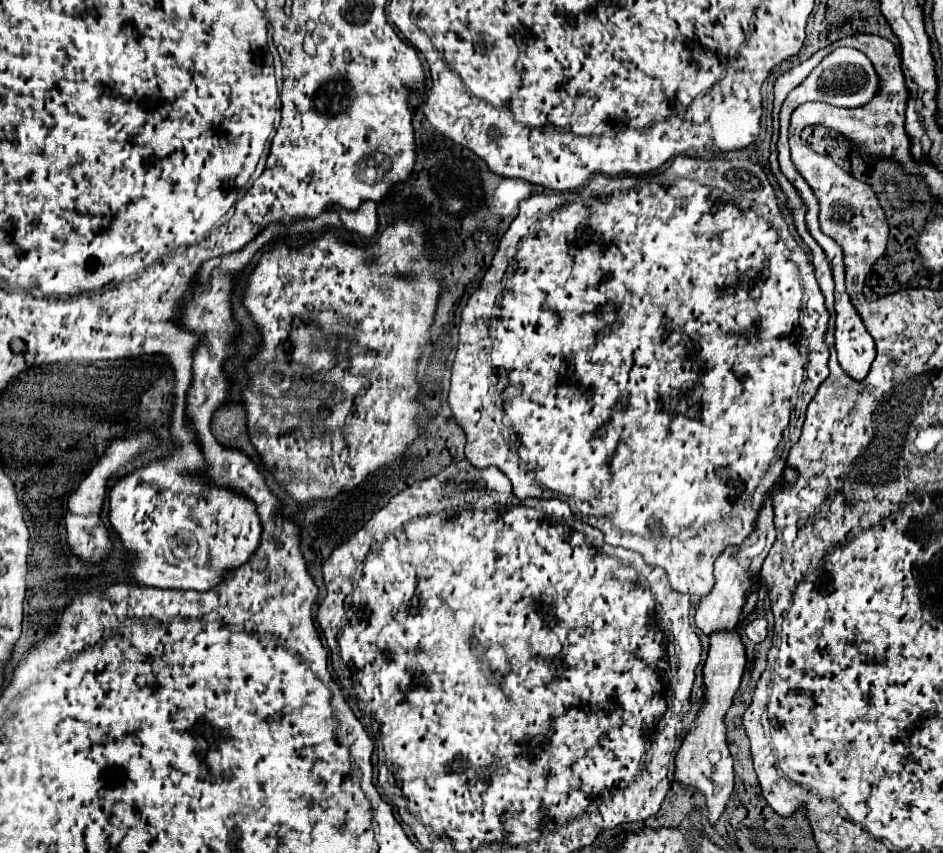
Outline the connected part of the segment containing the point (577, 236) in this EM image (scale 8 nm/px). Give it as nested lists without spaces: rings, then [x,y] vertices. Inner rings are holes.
[[[677,156],[673,164],[659,174],[653,172],[645,176],[595,178],[581,190],[531,196],[521,202],[519,214],[507,232],[499,242],[499,250],[493,256],[493,262],[485,272],[481,286],[469,298],[461,314],[449,406],[467,436],[467,460],[479,470],[487,468],[489,464],[501,468],[511,480],[517,498],[565,498],[565,502],[571,502],[571,510],[579,508],[581,514],[573,510],[579,520],[587,520],[605,534],[607,544],[635,550],[647,564],[661,566],[667,572],[673,590],[699,598],[707,596],[715,586],[713,562],[727,546],[743,544],[755,530],[761,506],[767,494],[773,490],[773,484],[769,486],[769,470],[777,462],[777,446],[781,446],[781,442],[785,440],[789,454],[789,448],[793,444],[793,440],[787,440],[791,434],[791,416],[795,414],[797,440],[805,420],[807,404],[813,400],[819,386],[829,376],[829,348],[825,344],[829,314],[813,274],[813,264],[809,262],[805,250],[791,236],[773,186],[769,184],[763,168],[749,160],[727,160],[717,156],[707,160],[699,156]],[[657,178],[677,180],[667,184],[667,180]],[[599,312],[605,316],[601,316],[601,322],[593,324],[593,316]],[[493,378],[497,380],[497,422],[493,422]]]

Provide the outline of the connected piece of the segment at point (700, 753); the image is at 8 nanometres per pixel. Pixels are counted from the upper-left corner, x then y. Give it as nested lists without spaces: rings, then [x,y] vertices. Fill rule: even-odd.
[[[737,630],[725,632],[725,634],[713,634],[709,640],[709,652],[707,660],[703,664],[703,682],[707,686],[705,690],[705,708],[701,714],[697,714],[691,722],[691,728],[677,752],[675,758],[675,782],[681,784],[683,790],[701,792],[705,796],[707,804],[707,820],[709,824],[715,824],[719,816],[723,814],[729,796],[733,792],[735,774],[733,774],[733,758],[727,748],[725,740],[725,714],[729,706],[733,704],[733,694],[739,690],[739,682],[745,668],[745,646],[741,644],[741,638]]]

